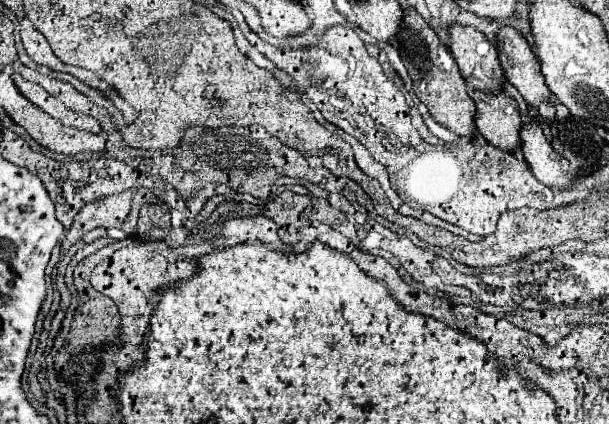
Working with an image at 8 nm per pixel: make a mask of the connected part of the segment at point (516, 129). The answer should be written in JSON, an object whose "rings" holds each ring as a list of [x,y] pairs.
{"rings":[[[470,92],[476,114],[474,122],[478,132],[498,148],[514,150],[520,144],[520,126],[522,118],[518,112],[518,104],[506,92],[498,94],[484,94],[484,92]]]}

